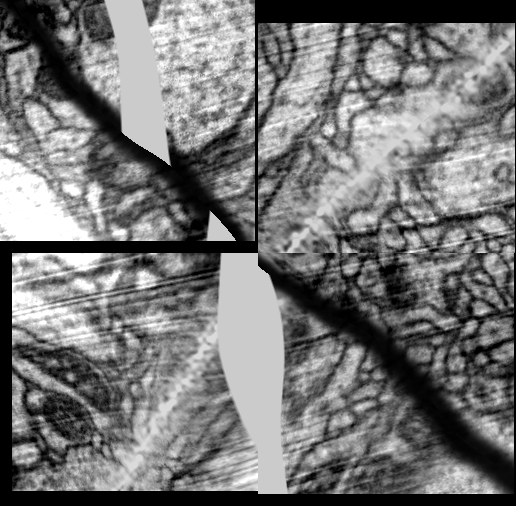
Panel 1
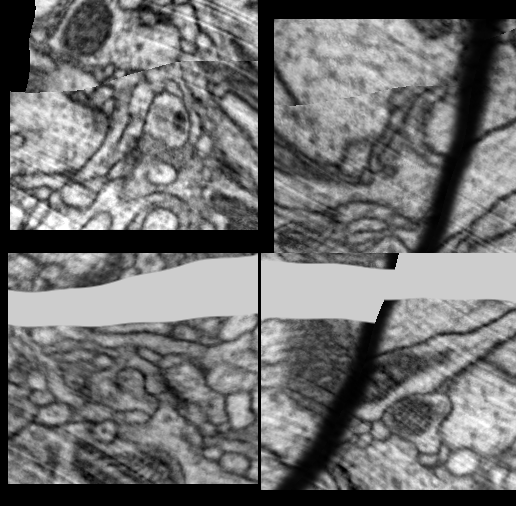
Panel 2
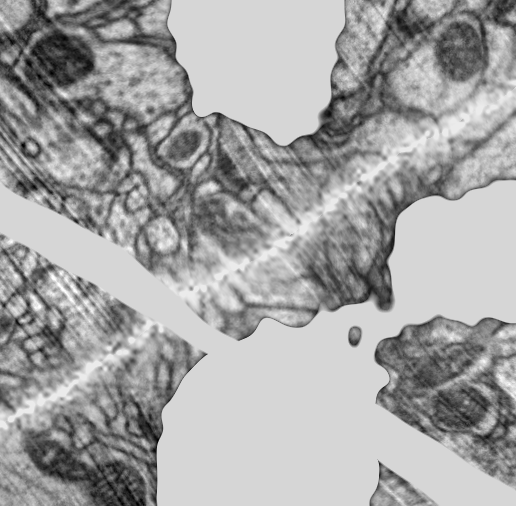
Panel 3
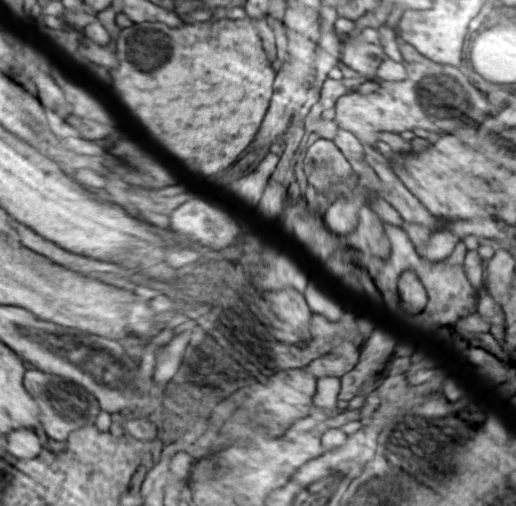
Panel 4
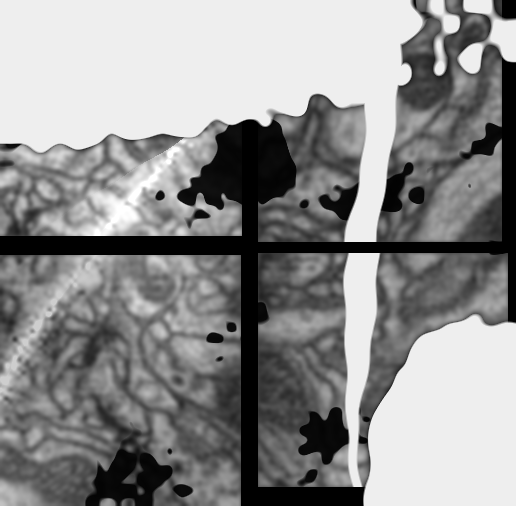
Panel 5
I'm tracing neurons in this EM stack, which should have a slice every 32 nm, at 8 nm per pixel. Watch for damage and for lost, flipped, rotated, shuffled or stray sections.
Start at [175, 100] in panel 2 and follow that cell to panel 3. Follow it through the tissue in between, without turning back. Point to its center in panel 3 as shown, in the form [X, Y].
[186, 143]

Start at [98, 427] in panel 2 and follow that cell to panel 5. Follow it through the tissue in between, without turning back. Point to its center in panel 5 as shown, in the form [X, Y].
[33, 436]

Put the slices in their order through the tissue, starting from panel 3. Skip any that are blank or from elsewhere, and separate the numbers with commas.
3, 5, 1, 4, 2

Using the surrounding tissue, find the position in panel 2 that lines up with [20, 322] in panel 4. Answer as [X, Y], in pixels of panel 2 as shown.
[443, 348]

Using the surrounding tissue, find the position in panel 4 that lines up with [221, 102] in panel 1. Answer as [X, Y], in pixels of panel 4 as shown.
[239, 124]

